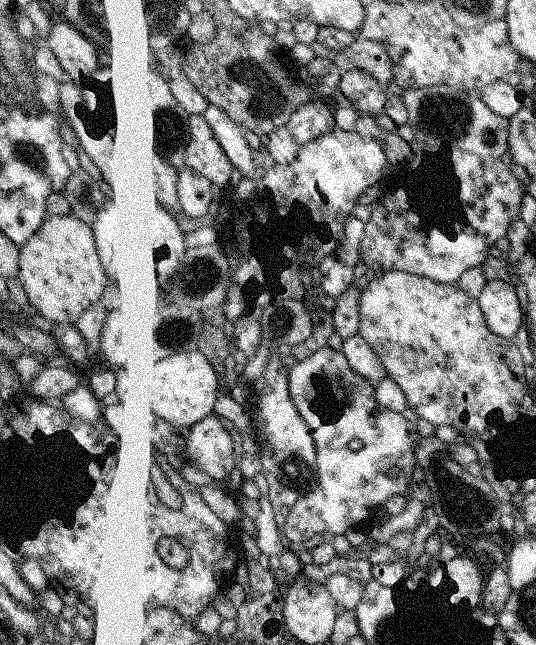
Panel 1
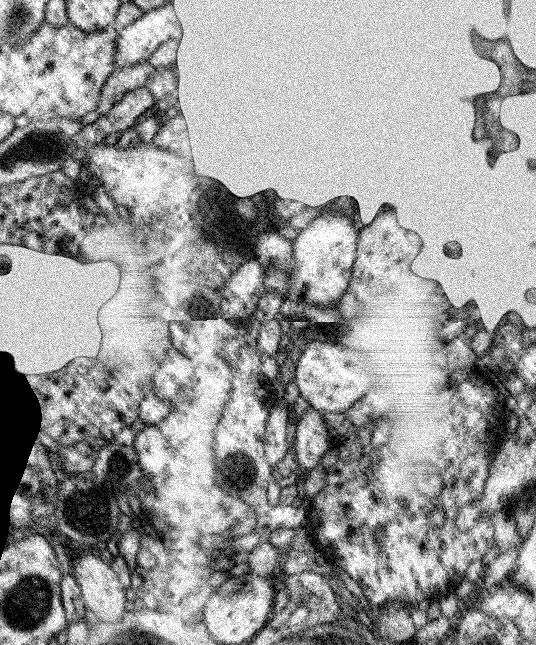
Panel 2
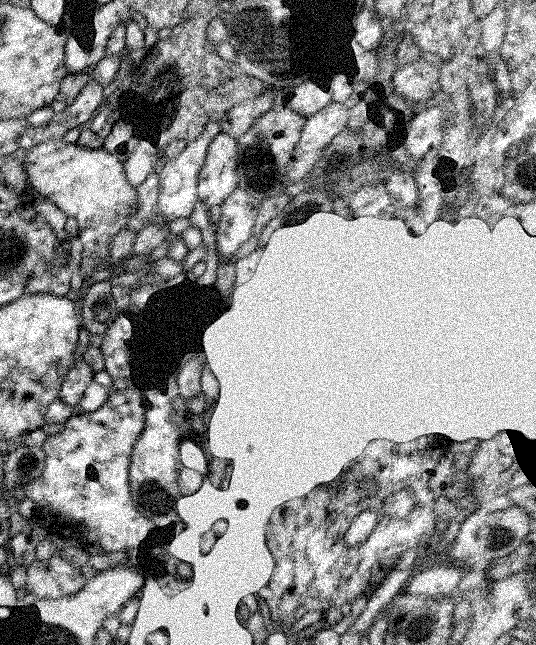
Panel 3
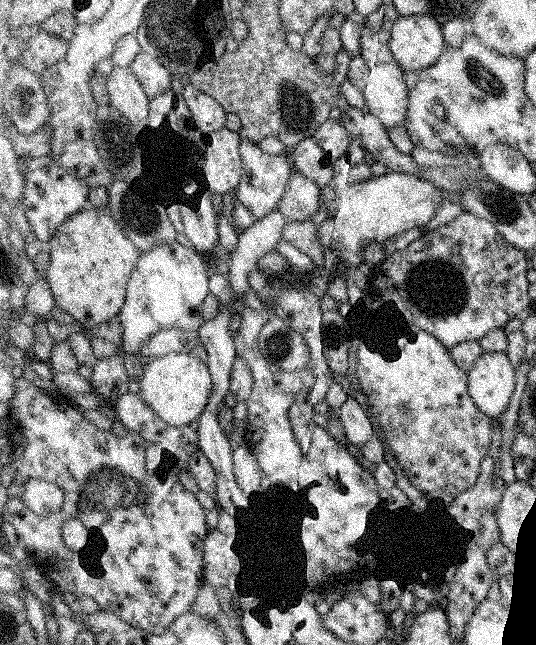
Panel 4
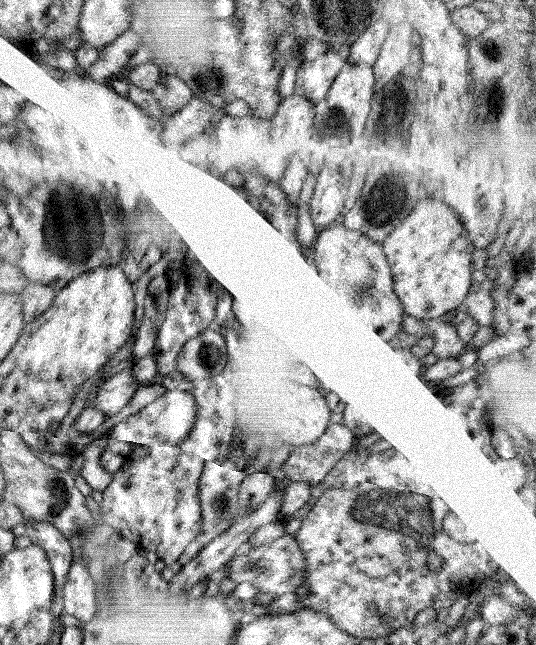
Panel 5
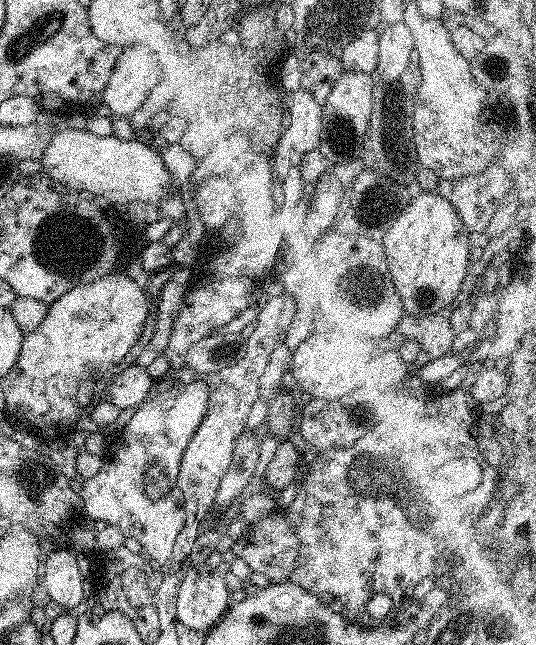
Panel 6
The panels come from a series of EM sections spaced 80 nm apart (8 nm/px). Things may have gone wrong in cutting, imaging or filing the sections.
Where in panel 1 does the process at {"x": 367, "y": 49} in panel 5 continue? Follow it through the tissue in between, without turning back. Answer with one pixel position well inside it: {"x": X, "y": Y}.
{"x": 77, "y": 56}

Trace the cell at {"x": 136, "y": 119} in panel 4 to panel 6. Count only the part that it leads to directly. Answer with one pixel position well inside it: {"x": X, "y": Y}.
{"x": 393, "y": 48}

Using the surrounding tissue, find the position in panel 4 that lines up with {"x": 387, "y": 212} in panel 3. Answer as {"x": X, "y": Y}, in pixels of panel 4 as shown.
{"x": 59, "y": 189}

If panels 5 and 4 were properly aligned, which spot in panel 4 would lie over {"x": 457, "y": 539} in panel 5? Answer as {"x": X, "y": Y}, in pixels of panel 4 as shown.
{"x": 50, "y": 512}

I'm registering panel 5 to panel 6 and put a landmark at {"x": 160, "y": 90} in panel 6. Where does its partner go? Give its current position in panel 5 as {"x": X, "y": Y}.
{"x": 127, "y": 32}

